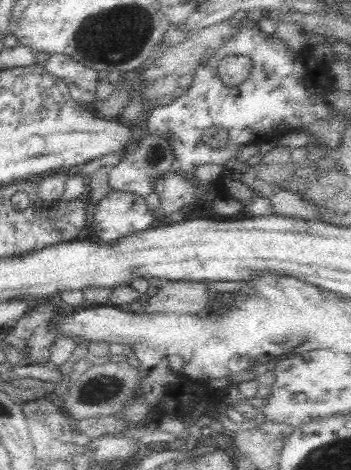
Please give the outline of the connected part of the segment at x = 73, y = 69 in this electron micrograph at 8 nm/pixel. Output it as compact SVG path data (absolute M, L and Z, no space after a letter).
M52 54L41 59L42 65L49 74L65 80L68 86L101 86L99 84L99 73L95 69L83 66L65 54Z

